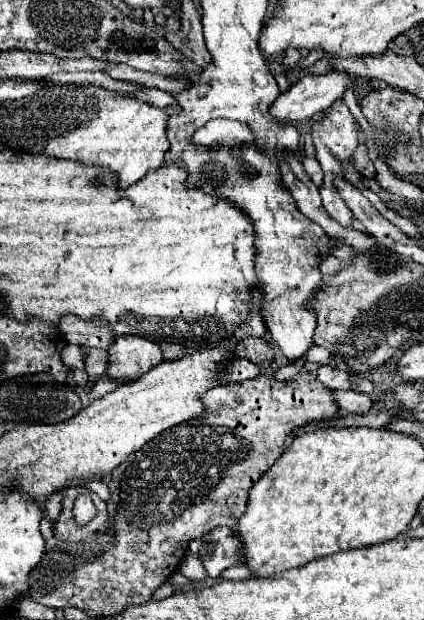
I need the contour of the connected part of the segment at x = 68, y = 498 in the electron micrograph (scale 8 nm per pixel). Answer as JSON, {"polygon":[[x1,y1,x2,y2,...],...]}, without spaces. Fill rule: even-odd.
{"polygon":[[69,487,63,491,63,509,61,509,61,515,57,519,57,527,55,527,55,535,61,537,61,539,71,539,71,541,81,541,81,539,89,539,95,531,99,529,105,529,107,525,107,509,105,509,105,503,99,495,91,493,91,499,97,507,97,515,93,521,89,521,87,525,79,527,75,521,73,521,73,503,75,503,75,497,79,493,91,493,87,491,85,487]]}

